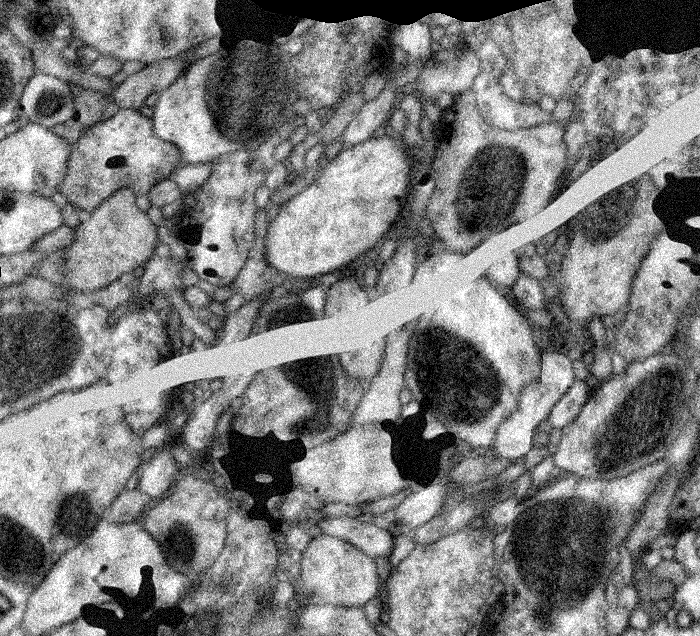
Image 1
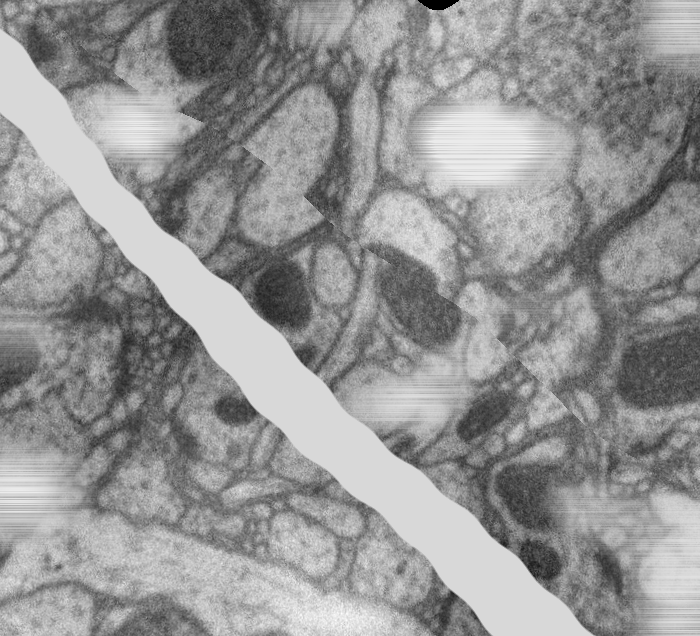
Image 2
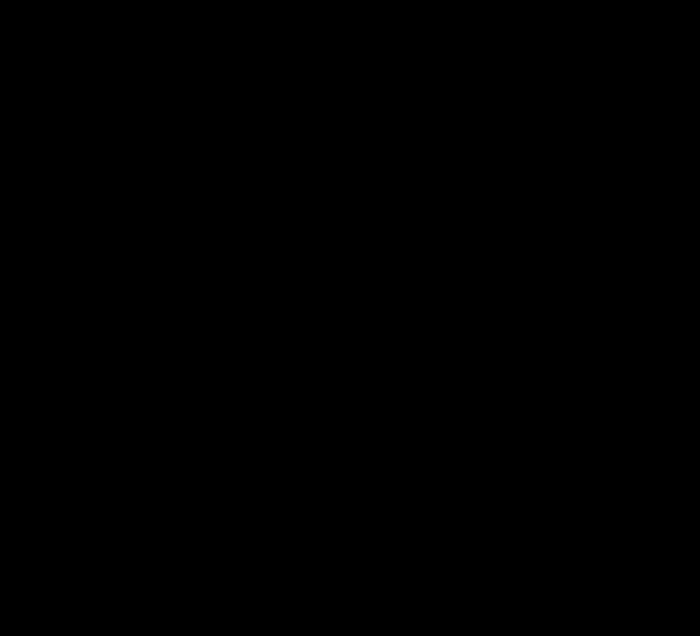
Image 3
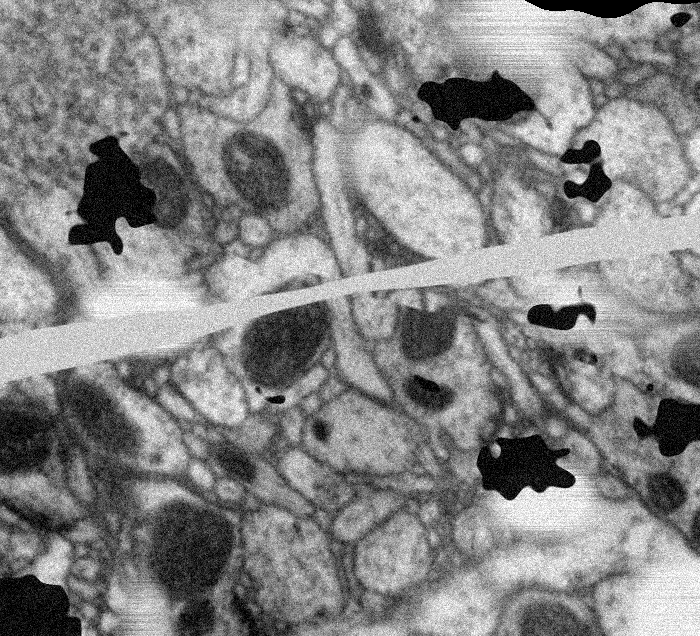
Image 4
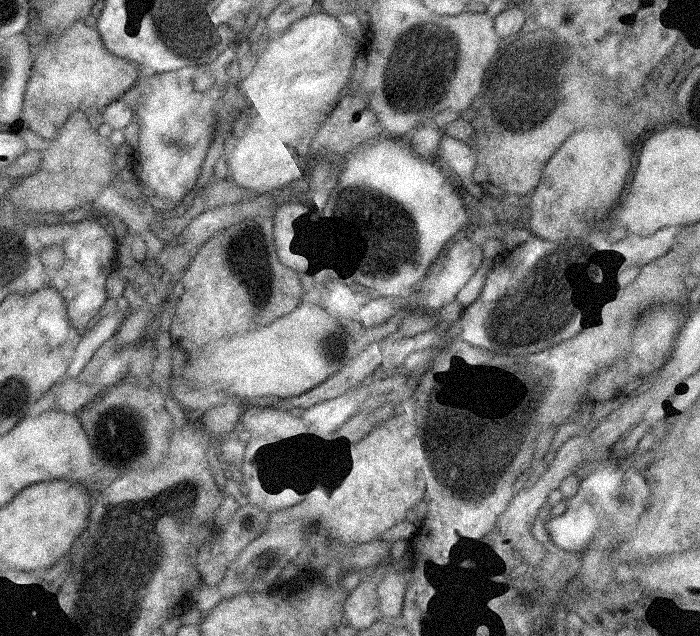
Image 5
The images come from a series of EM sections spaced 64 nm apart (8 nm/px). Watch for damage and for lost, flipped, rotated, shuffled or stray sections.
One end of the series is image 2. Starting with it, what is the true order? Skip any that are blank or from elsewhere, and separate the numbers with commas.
2, 4, 1, 5

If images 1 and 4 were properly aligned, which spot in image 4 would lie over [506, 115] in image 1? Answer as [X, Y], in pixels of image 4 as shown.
[240, 104]

